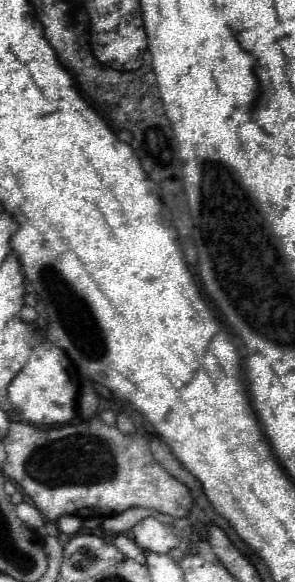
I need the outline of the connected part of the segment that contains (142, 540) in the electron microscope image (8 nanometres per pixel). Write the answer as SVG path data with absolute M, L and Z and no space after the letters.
M147 517L137 523L131 535L141 551L149 549L151 553L169 553L173 547L179 545L179 539L155 517Z

